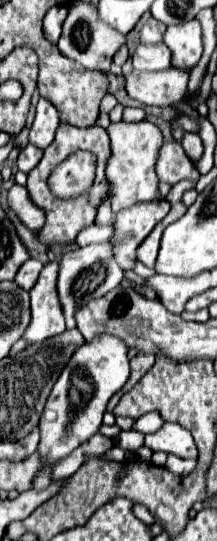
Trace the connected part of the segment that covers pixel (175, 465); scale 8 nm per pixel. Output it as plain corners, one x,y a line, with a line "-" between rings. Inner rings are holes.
170,454
168,456
168,462
166,462
166,468
172,474
190,474
196,468
196,464
198,464
196,458
194,460
184,460
184,458
176,456
176,454

